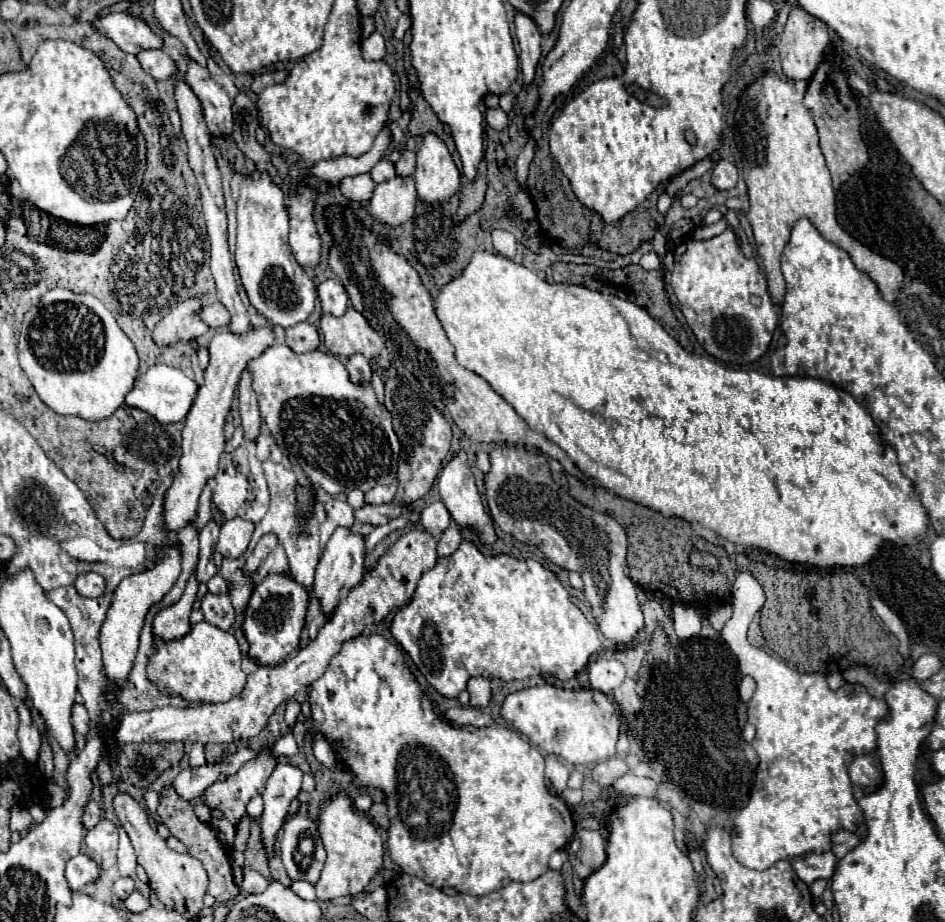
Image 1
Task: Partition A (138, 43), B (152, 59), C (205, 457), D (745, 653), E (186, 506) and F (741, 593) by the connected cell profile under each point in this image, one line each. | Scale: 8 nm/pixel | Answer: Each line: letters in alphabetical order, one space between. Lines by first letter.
A
B
C E
D F

